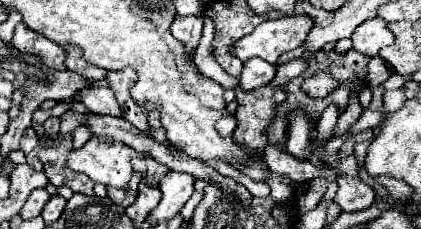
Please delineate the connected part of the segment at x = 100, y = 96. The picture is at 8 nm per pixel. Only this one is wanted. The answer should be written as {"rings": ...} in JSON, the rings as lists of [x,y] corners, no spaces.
{"rings":[[[100,86],[100,88],[84,88],[78,92],[82,98],[82,104],[90,112],[96,114],[110,114],[110,116],[122,116],[122,104],[114,98],[114,90],[110,86]]]}

